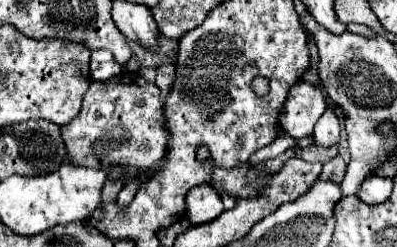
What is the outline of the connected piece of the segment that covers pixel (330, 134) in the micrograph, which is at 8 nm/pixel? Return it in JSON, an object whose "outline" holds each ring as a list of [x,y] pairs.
{"outline":[[[325,110],[323,116],[321,116],[321,118],[317,120],[317,124],[315,124],[313,142],[315,142],[317,146],[323,146],[323,148],[339,146],[339,132],[341,132],[339,118],[335,116],[335,112]]]}

